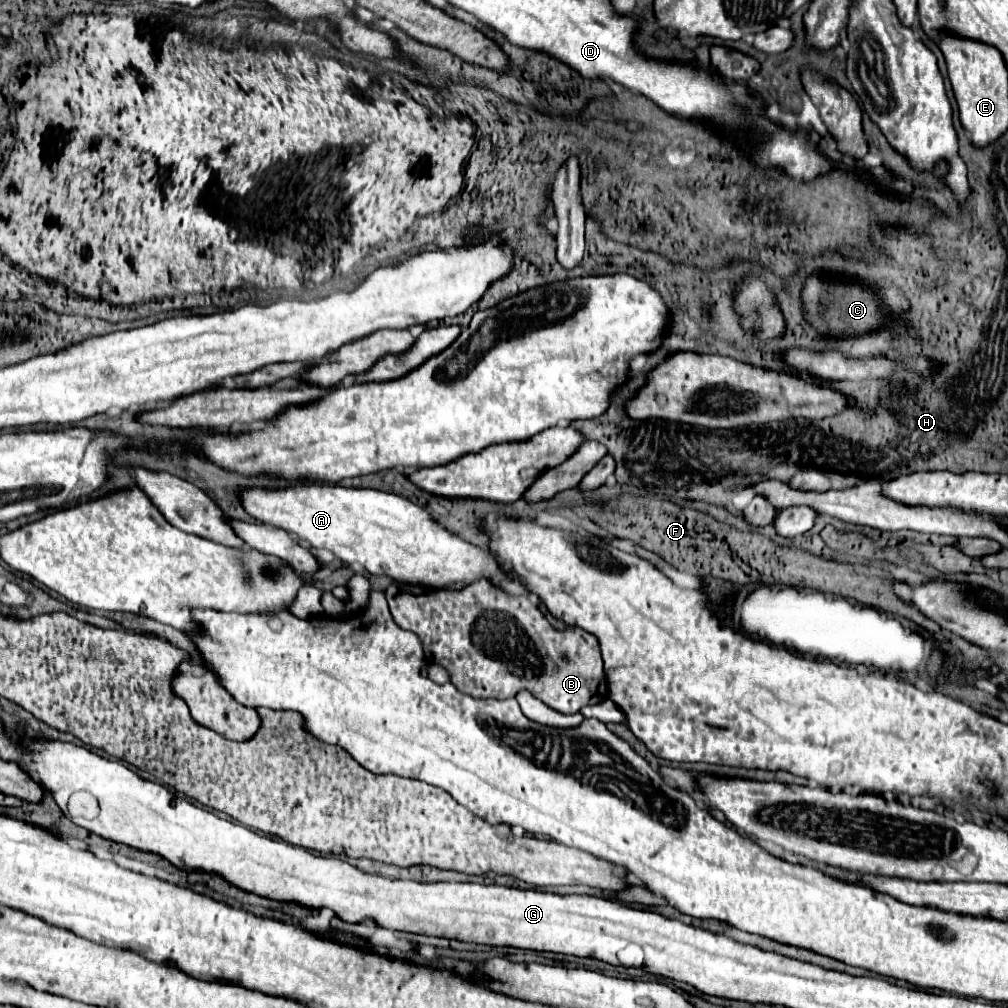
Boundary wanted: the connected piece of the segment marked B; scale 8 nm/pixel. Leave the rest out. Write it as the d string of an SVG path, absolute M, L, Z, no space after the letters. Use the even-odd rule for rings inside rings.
M480 580L458 594L450 594L392 582L386 588L386 600L398 626L420 638L430 662L444 666L442 670L428 664L428 678L436 684L448 684L452 674L452 684L460 692L478 698L514 698L520 690L528 690L526 698L520 698L526 718L554 728L578 726L584 720L582 714L576 714L582 706L608 698L598 640L578 628L554 630L540 612L538 600L520 584L518 592L512 592ZM600 684L602 692L598 692Z

